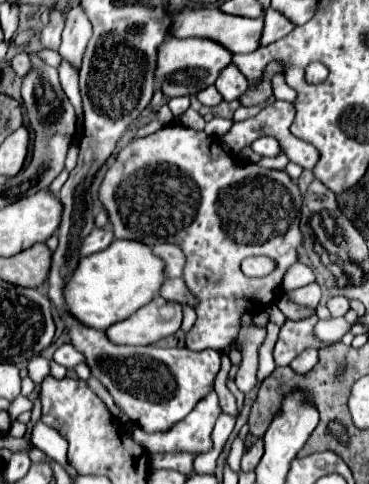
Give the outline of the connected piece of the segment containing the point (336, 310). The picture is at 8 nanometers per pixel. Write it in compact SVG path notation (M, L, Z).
M334 296L334 298L328 300L326 306L328 306L328 310L330 310L330 316L332 316L332 318L338 318L338 316L344 316L344 314L348 312L350 302L348 302L346 296Z

